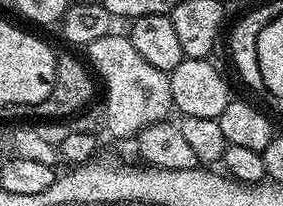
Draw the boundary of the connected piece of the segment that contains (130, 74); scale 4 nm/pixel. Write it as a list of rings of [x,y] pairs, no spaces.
[[[112,31],[100,39],[92,39],[85,46],[84,53],[90,56],[89,64],[93,72],[102,76],[100,85],[106,88],[106,109],[104,108],[104,129],[114,137],[137,138],[145,128],[158,121],[165,121],[174,109],[172,87],[169,76],[164,71],[156,71],[132,47],[129,36]]]

